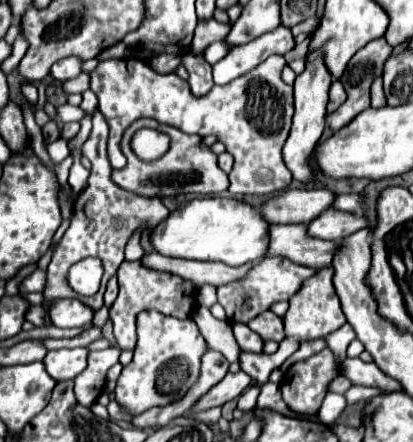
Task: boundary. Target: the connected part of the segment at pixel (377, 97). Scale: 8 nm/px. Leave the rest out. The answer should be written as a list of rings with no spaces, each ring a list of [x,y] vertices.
[[[378,76],[378,80],[374,80],[374,84],[370,88],[370,100],[372,100],[370,106],[384,106],[386,104],[386,98],[384,98],[384,92],[382,92],[382,78],[380,76]]]

